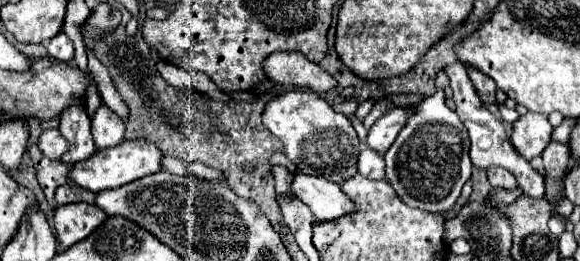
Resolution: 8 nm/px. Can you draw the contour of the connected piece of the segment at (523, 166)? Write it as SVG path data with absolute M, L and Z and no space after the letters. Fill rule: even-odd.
M455 61L455 63L447 65L445 69L447 69L447 75L449 75L449 79L451 79L451 87L453 87L453 101L455 101L455 105L457 105L455 111L457 111L459 119L463 121L463 125L465 125L467 131L469 131L469 139L471 139L469 155L471 155L473 167L485 169L485 171L487 171L489 167L503 167L503 169L507 169L507 171L511 171L511 173L515 175L519 187L521 187L521 191L523 191L525 195L535 197L535 199L545 197L545 179L543 179L543 175L537 173L537 171L531 167L531 163L515 151L513 143L507 139L507 133L505 133L503 123L497 119L497 115L493 115L493 113L481 103L481 99L479 99L475 87L473 87L473 83L471 83L469 77L467 77L467 71L465 71L463 63Z

